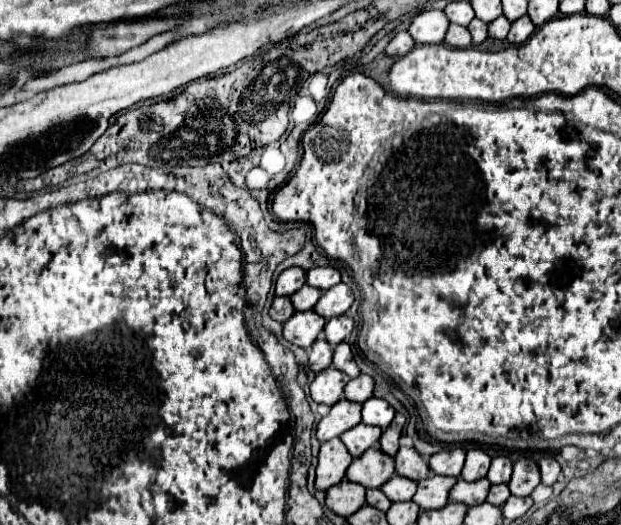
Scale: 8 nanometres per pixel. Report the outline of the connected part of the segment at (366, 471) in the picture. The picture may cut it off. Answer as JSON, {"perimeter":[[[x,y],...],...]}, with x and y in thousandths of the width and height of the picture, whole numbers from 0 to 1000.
{"perimeter":[[[596,853],[586,869],[570,872],[557,895],[564,918],[583,922],[586,930],[612,930],[634,903],[634,876],[612,857]]]}

